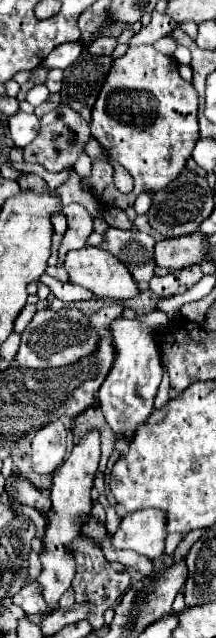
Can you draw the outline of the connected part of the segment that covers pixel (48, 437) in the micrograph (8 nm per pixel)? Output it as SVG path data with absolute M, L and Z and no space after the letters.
M63 421L49 423L39 429L33 439L33 469L37 473L53 473L65 457L67 427Z

